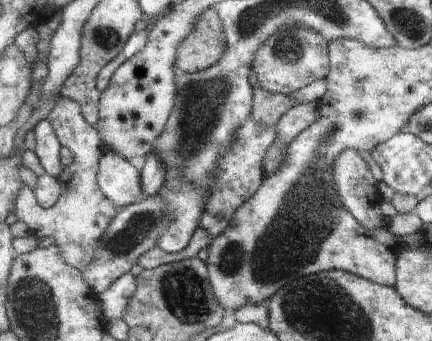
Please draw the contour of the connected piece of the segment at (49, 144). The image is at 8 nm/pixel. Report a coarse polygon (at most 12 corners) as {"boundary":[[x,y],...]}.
{"boundary":[[48,120],[37,123],[29,146],[46,174],[58,179],[62,144]]}

